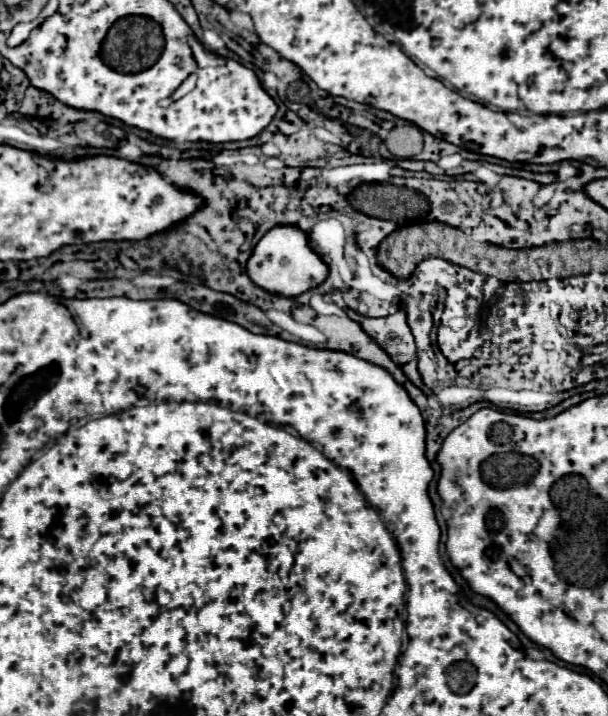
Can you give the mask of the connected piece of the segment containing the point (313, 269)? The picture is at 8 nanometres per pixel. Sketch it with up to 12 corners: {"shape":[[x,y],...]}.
{"shape":[[269,230],[247,262],[267,292],[299,296],[327,278],[307,234]]}

